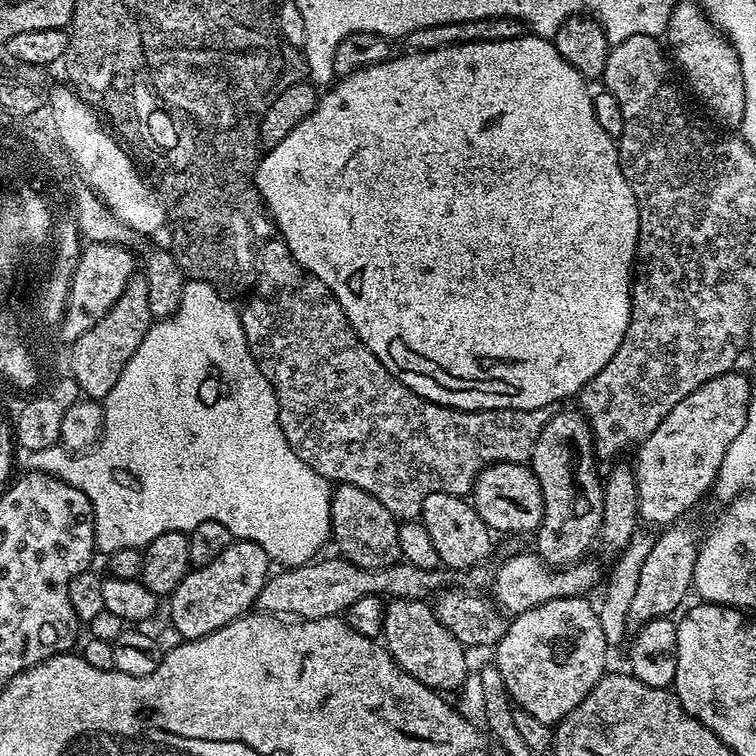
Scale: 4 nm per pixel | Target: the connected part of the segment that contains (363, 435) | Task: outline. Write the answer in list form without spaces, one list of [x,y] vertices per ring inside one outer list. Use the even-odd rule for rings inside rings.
[[[267,240],[257,247],[252,297],[245,308],[239,309],[240,321],[250,354],[254,354],[258,370],[262,370],[276,395],[280,429],[306,465],[328,481],[366,490],[392,516],[405,521],[417,519],[422,502],[435,492],[467,497],[480,471],[491,464],[531,461],[538,434],[557,414],[553,405],[534,410],[484,408],[480,412],[464,412],[423,400],[382,366],[352,329],[335,294],[294,259],[283,240]]]

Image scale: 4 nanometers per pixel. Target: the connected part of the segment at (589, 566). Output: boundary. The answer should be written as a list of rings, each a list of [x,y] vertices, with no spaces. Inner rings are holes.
[[[528,550],[510,557],[497,572],[494,572],[490,580],[490,589],[492,588],[491,595],[495,603],[505,613],[519,614],[534,606],[542,606],[554,598],[584,596],[599,580],[600,568],[592,558],[585,558],[579,564],[569,564],[567,568],[557,568],[547,564],[535,551]]]

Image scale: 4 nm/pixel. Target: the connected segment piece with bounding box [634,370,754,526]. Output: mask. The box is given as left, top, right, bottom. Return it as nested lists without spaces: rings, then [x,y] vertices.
[[[733,370],[710,378],[710,382],[698,386],[694,394],[686,394],[686,398],[682,398],[682,402],[678,402],[678,406],[674,406],[674,410],[670,410],[666,418],[662,418],[658,430],[654,430],[654,434],[647,436],[635,453],[637,456],[636,460],[634,459],[634,471],[638,486],[640,520],[643,523],[667,526],[675,524],[677,520],[691,513],[688,511],[699,502],[704,491],[707,488],[709,491],[715,485],[726,450],[730,450],[730,442],[734,442],[734,438],[742,434],[746,426],[748,408],[753,403],[754,396],[747,378],[740,373],[740,370]]]

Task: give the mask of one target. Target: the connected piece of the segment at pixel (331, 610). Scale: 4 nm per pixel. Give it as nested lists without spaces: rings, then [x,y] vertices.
[[[316,558],[296,567],[285,567],[278,571],[280,573],[277,576],[276,573],[269,575],[258,594],[255,607],[261,613],[281,618],[317,620],[347,613],[348,608],[358,602],[358,598],[367,596],[427,601],[433,594],[447,589],[453,583],[453,573],[443,567],[418,570],[418,566],[401,562],[385,568],[363,568],[343,558],[322,559]]]

